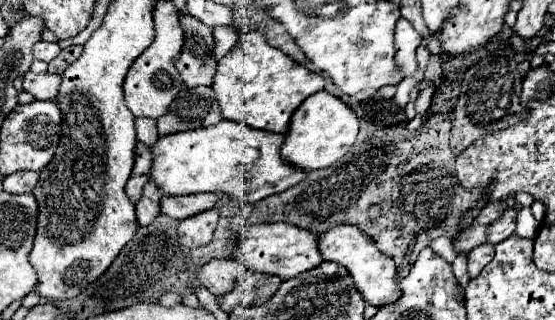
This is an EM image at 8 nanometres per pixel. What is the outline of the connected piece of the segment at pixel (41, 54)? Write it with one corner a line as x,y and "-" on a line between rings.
40,41
38,45
34,45
34,57
40,61
52,61
56,55
60,53
60,47
56,43
48,43
48,41

